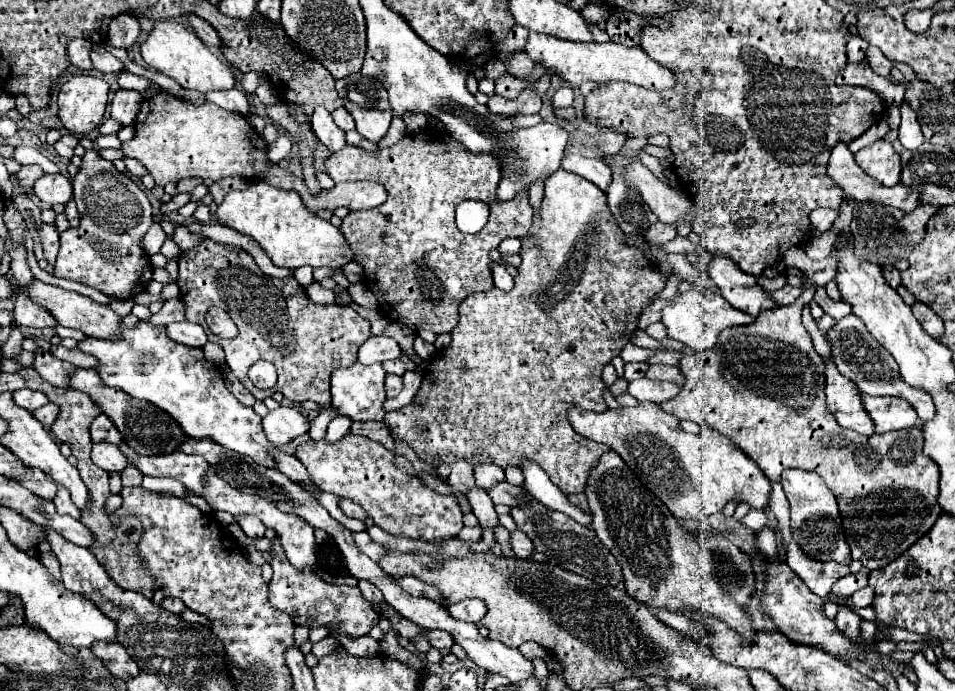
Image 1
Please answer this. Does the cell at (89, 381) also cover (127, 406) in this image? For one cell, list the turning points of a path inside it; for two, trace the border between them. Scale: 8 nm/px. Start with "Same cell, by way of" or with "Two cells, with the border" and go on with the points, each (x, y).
Same cell, by way of (114, 406)

